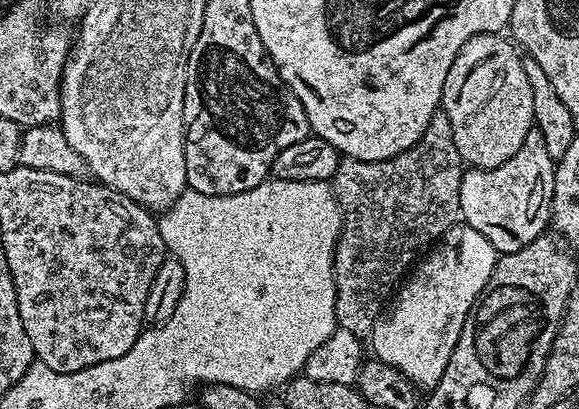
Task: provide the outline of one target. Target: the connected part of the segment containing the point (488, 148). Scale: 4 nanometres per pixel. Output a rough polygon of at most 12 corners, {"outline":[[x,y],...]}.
{"outline":[[507,37],[462,44],[440,97],[469,167],[506,164],[534,129]]}

